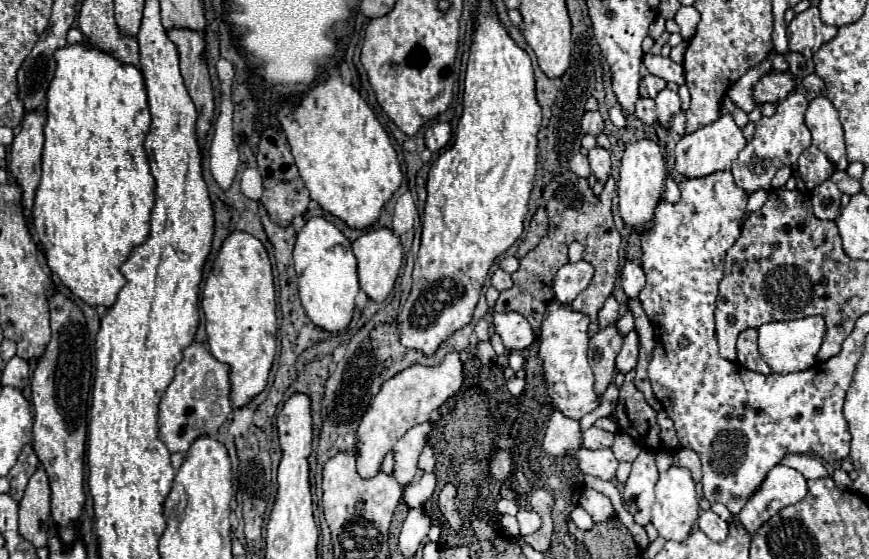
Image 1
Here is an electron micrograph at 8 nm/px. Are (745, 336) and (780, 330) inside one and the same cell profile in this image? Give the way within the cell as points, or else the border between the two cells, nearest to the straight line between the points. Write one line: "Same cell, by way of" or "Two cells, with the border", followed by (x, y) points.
Two cells, with the border (757, 328), (758, 349), (760, 355), (762, 356), (762, 359), (764, 359), (764, 361), (768, 364), (768, 367), (772, 369), (773, 372)

